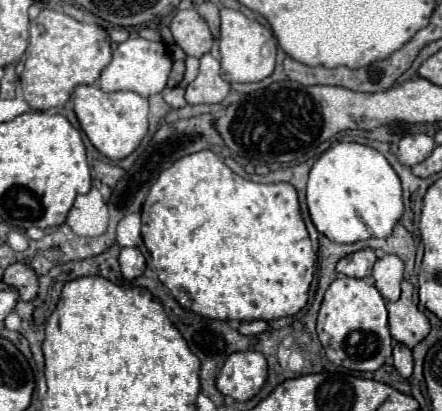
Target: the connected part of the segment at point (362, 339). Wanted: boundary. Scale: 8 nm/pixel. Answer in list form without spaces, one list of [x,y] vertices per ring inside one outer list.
[[[353,277],[335,279],[325,291],[319,309],[317,337],[331,363],[351,371],[377,371],[391,357],[387,309],[377,287]]]

